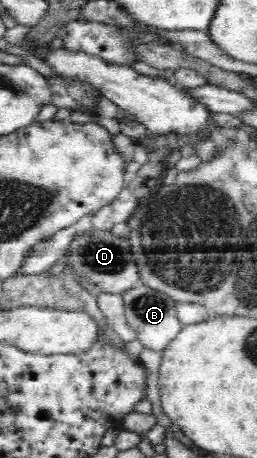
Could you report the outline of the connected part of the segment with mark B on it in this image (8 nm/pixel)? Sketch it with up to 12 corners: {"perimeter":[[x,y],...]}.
{"perimeter":[[138,283],[121,293],[145,349],[163,353],[184,327],[176,300]]}

